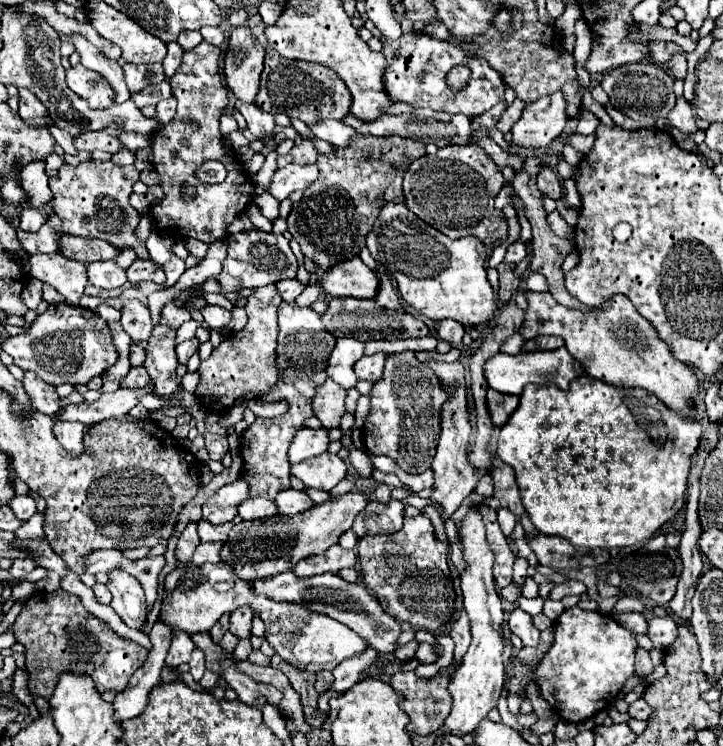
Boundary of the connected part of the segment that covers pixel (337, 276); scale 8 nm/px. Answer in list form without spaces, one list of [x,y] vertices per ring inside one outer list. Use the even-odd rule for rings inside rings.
[[[354,256],[326,270],[320,278],[320,288],[336,298],[374,298],[378,292],[378,278],[360,260],[360,256]]]

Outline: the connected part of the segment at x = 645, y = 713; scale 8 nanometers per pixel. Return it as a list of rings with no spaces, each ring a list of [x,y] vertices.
[[[640,698],[640,700],[636,700],[634,704],[630,704],[628,714],[630,714],[632,718],[636,718],[636,720],[648,720],[650,714],[652,714],[652,708]]]

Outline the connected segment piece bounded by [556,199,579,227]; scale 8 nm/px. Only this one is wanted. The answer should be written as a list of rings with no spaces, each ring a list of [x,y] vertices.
[[[564,199],[557,200],[557,210],[570,226],[575,227],[579,217],[579,211],[567,206]]]

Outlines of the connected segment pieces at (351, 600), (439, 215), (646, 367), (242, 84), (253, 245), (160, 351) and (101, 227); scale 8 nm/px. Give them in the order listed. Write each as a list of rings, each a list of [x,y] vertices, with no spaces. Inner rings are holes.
[[[282,572],[274,578],[266,578],[266,580],[254,580],[252,582],[254,590],[258,594],[266,594],[278,602],[294,602],[294,604],[302,604],[318,614],[326,614],[342,624],[346,624],[348,628],[352,628],[354,632],[358,632],[360,638],[364,638],[364,642],[368,646],[372,646],[378,654],[392,654],[398,648],[398,638],[402,634],[402,626],[396,618],[392,618],[390,614],[386,614],[378,602],[378,598],[374,598],[374,594],[370,594],[366,590],[366,586],[362,584],[350,584],[346,580],[342,580],[336,574],[322,574],[322,576],[312,576],[312,578],[298,578],[292,572]]]
[[[444,146],[436,156],[422,156],[414,160],[402,182],[402,192],[406,206],[422,218],[426,224],[434,226],[448,238],[474,236],[480,240],[502,242],[508,236],[508,224],[502,216],[492,218],[494,210],[494,190],[496,184],[496,164],[478,146]]]
[[[544,292],[544,294],[528,294],[528,310],[526,310],[526,318],[522,324],[522,330],[518,330],[522,334],[524,340],[532,340],[540,334],[552,334],[552,336],[560,336],[566,342],[568,352],[580,362],[580,366],[584,368],[584,372],[592,378],[598,378],[602,382],[608,384],[618,384],[618,386],[638,386],[648,390],[650,394],[656,394],[668,408],[680,412],[680,414],[688,414],[696,418],[696,412],[690,410],[686,406],[688,400],[692,400],[698,392],[698,384],[696,384],[696,376],[692,372],[690,366],[678,362],[668,346],[656,336],[654,328],[650,326],[650,322],[646,322],[642,316],[638,316],[638,312],[634,310],[634,306],[624,298],[624,296],[614,296],[610,302],[602,304],[600,308],[596,308],[594,312],[580,312],[580,310],[572,310],[566,308],[562,304],[558,304],[552,294]]]
[[[238,26],[232,30],[224,58],[224,74],[228,88],[238,100],[254,102],[264,68],[264,56],[264,46],[252,36],[248,26]]]
[[[246,230],[240,234],[230,236],[228,256],[222,262],[222,272],[214,276],[214,280],[220,284],[220,294],[240,292],[242,288],[260,288],[266,284],[276,284],[284,278],[296,278],[298,262],[296,256],[290,250],[290,244],[284,236],[278,234],[266,234],[258,230]]]
[[[158,324],[152,332],[152,338],[148,342],[148,356],[146,356],[146,370],[154,382],[156,394],[160,396],[172,396],[178,392],[180,380],[176,376],[176,330],[170,326]]]
[[[88,160],[78,166],[62,164],[58,176],[48,178],[52,190],[52,208],[62,222],[62,230],[70,236],[100,238],[112,246],[124,250],[132,248],[138,260],[150,260],[146,242],[136,236],[136,226],[140,222],[140,212],[128,202],[132,186],[140,180],[140,172],[134,166],[116,166],[112,160]],[[72,224],[76,228],[72,228]]]

